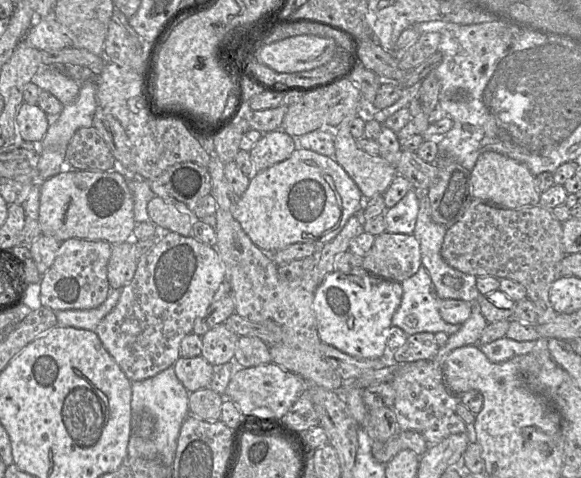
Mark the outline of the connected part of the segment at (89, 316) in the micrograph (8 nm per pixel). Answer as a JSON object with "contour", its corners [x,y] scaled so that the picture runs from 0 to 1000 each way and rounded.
{"contour":[[[191,605],[181,632],[153,649],[95,651],[100,682],[119,682],[134,688],[164,692],[177,665],[200,640],[210,605]]]}

